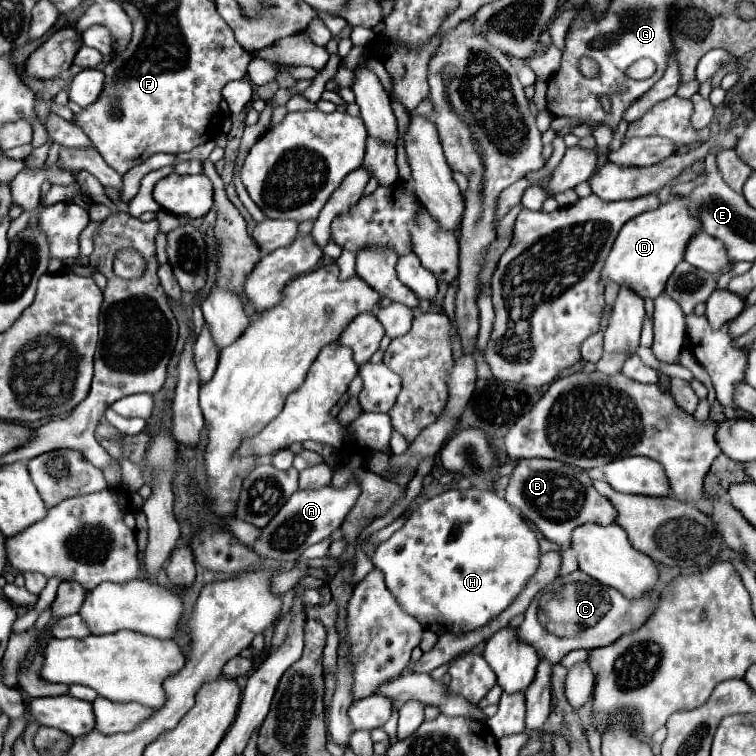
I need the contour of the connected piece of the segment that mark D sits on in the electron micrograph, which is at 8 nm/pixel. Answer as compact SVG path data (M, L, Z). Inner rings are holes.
M672 197L668 203L660 205L654 211L646 211L634 219L630 219L618 233L614 247L604 263L602 283L610 281L618 285L630 287L642 299L656 299L672 275L674 267L684 259L684 249L688 239L700 231L700 223L690 217L684 199Z

